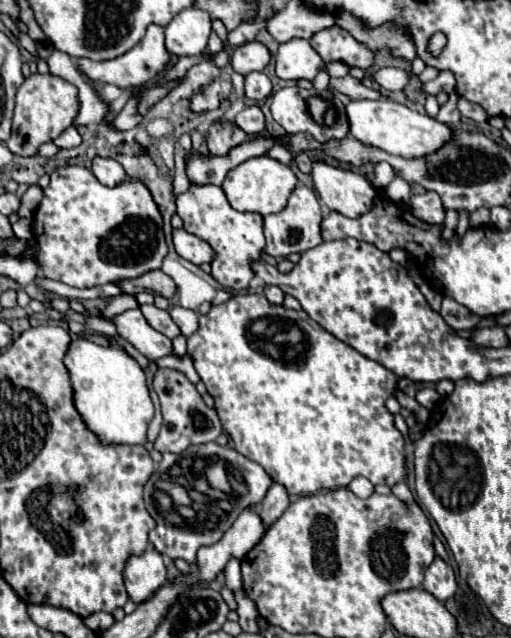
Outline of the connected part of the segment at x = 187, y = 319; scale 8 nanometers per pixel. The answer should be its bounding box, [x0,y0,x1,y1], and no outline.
[169,305,197,337]

